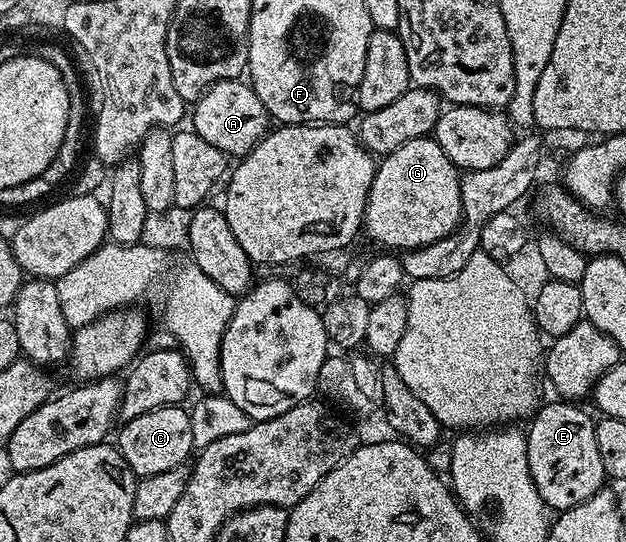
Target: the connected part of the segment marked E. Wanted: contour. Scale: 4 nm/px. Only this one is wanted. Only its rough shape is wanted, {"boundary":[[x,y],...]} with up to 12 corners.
{"boundary":[[566,399],[525,430],[530,477],[554,511],[607,484],[596,424]]}

